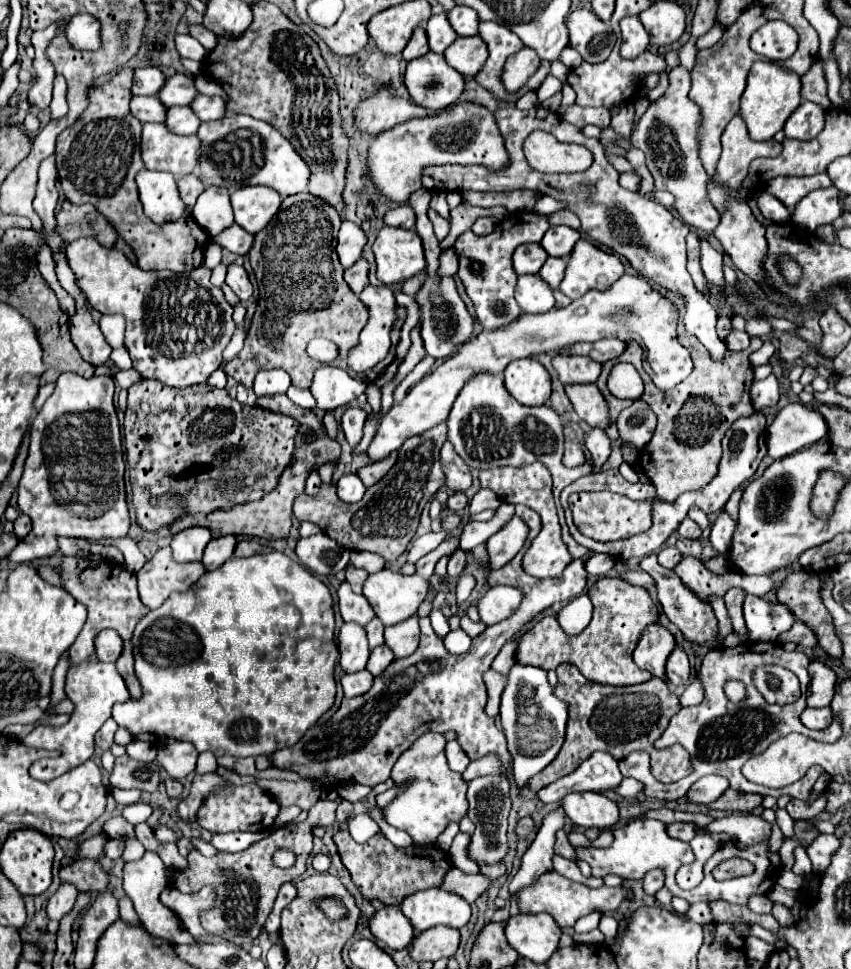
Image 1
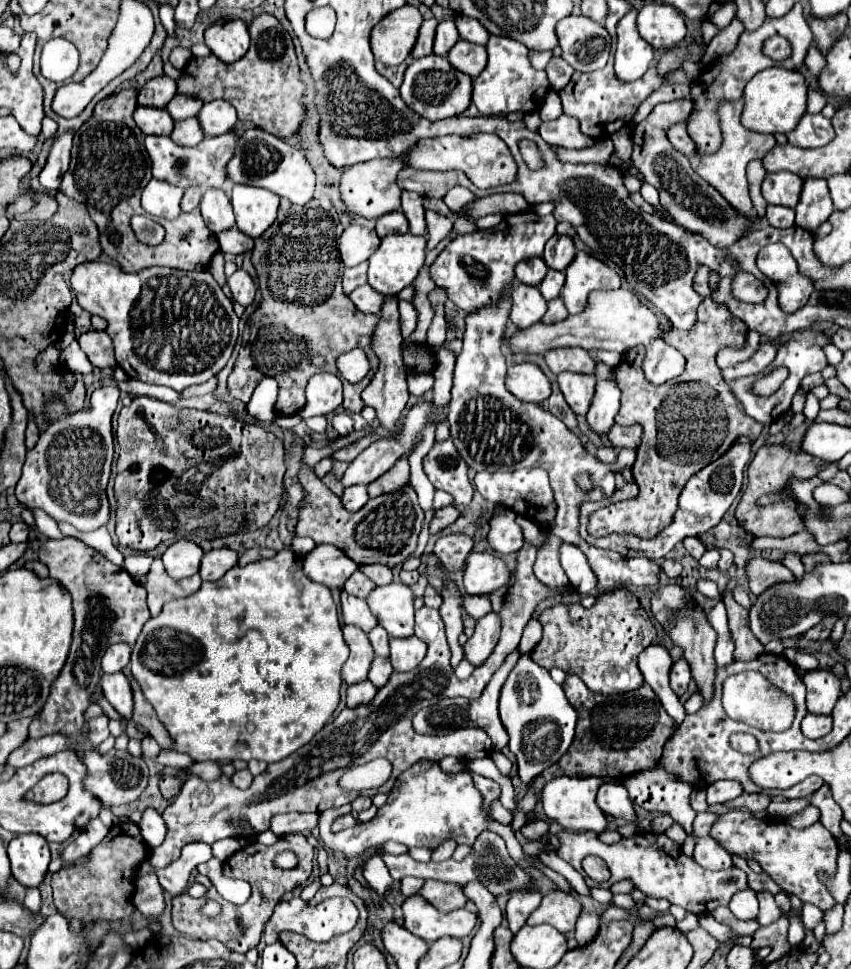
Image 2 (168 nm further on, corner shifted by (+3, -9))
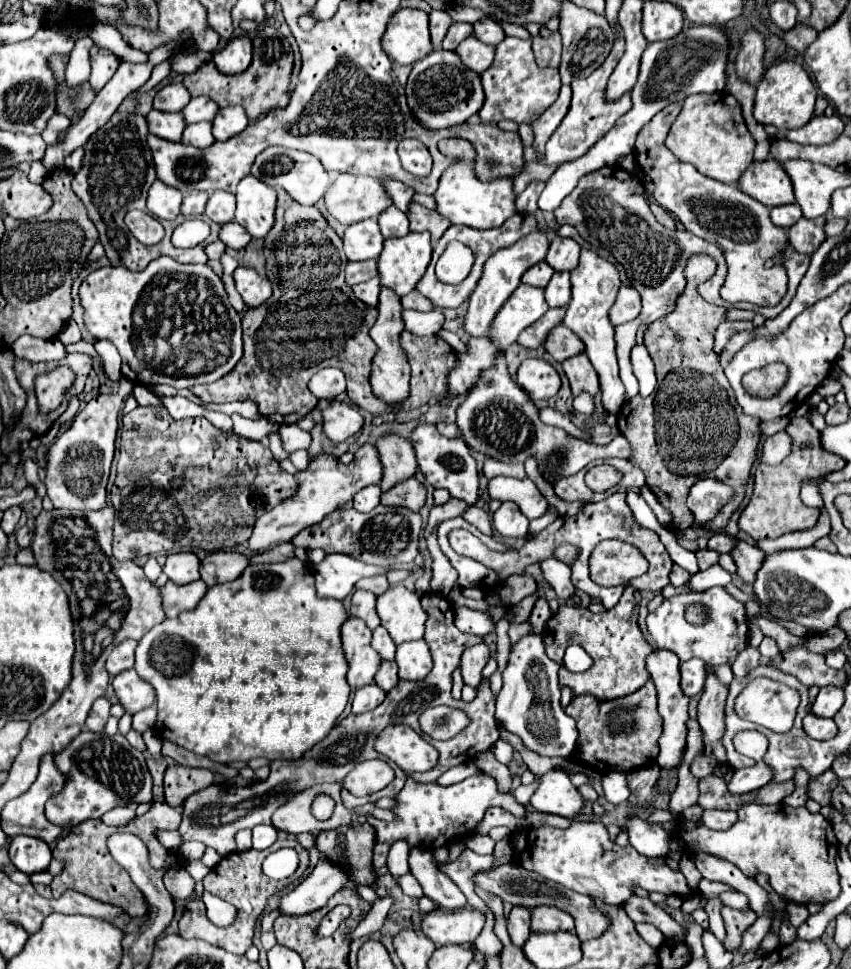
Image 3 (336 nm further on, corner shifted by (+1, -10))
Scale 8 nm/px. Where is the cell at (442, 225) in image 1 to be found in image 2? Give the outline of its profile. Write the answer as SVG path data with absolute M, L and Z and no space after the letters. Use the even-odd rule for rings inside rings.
M425 211L425 221L427 221L427 249L435 249L437 243L451 233L453 221L435 211Z

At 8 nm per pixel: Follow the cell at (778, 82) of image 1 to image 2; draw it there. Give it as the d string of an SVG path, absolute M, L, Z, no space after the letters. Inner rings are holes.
M769 67L757 73L743 93L745 111L743 125L759 133L789 133L797 127L799 119L807 111L807 83L801 71L789 71L781 67Z

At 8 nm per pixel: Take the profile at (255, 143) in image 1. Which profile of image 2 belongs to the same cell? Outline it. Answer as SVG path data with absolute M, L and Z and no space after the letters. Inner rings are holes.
M247 129L241 133L235 157L229 161L229 177L233 183L269 189L295 205L307 203L315 191L315 173L305 155L263 129Z

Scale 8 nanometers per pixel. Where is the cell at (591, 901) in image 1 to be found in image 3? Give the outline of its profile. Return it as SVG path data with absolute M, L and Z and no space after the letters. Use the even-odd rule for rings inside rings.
M537 906L531 910L531 930L533 932L555 932L555 930L573 932L573 920L567 912L559 908Z

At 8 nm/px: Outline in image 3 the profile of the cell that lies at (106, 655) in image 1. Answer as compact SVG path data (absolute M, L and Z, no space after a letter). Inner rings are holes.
M125 640L119 646L115 646L113 652L107 658L107 672L111 676L117 676L119 672L133 668L135 648L137 648L137 642L135 640Z

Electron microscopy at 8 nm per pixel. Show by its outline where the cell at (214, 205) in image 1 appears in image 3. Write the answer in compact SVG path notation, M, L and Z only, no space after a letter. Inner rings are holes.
M213 192L209 196L205 214L209 220L217 222L217 224L227 224L233 220L233 212L235 212L235 196L229 192Z

